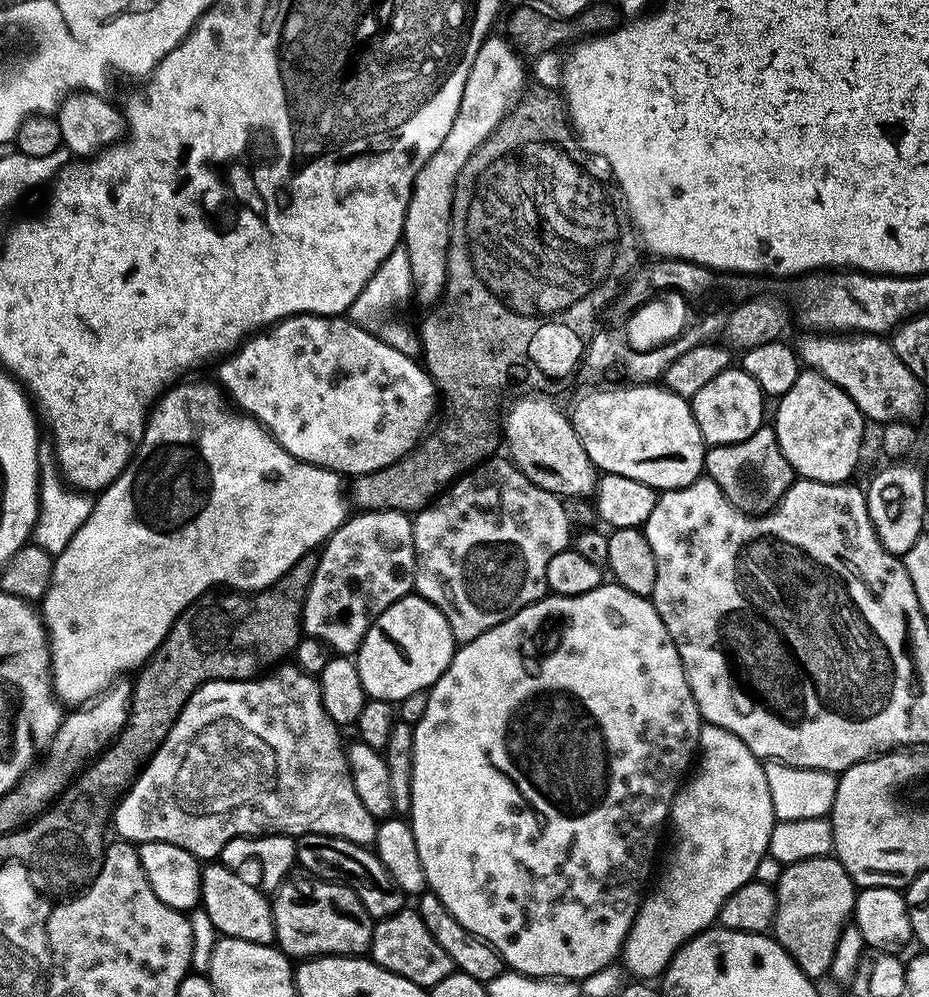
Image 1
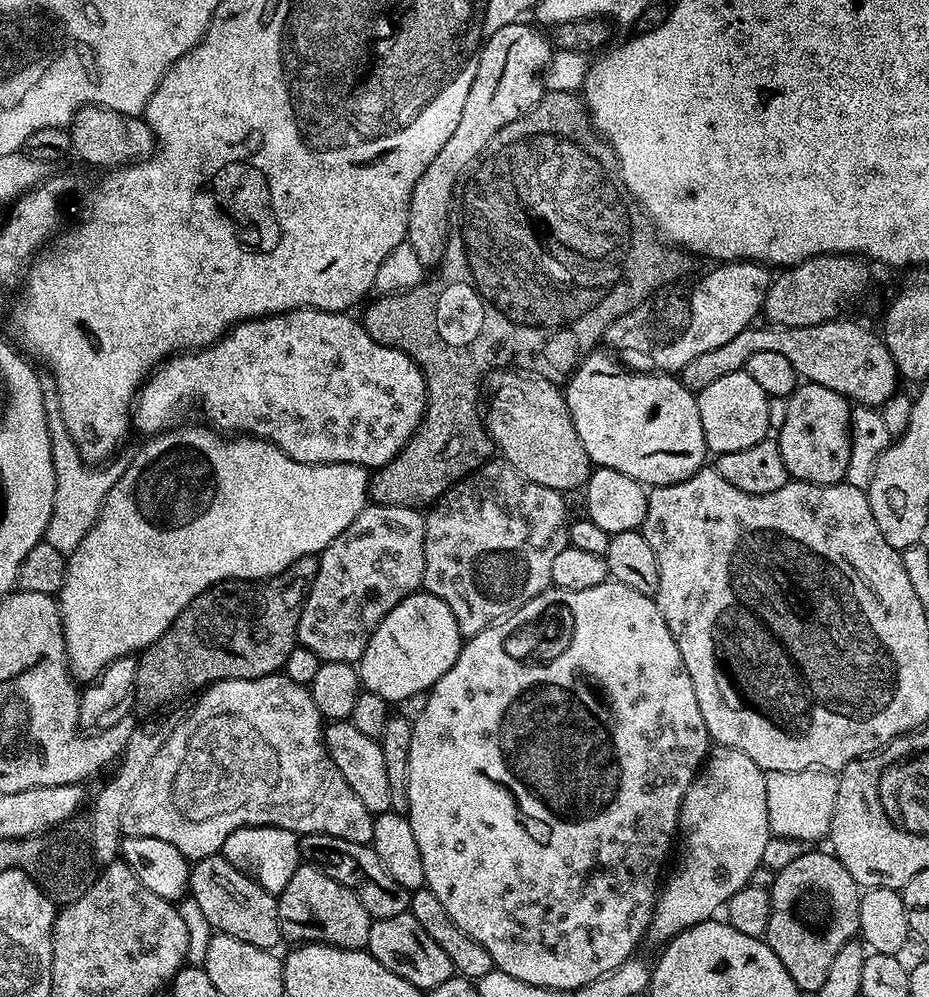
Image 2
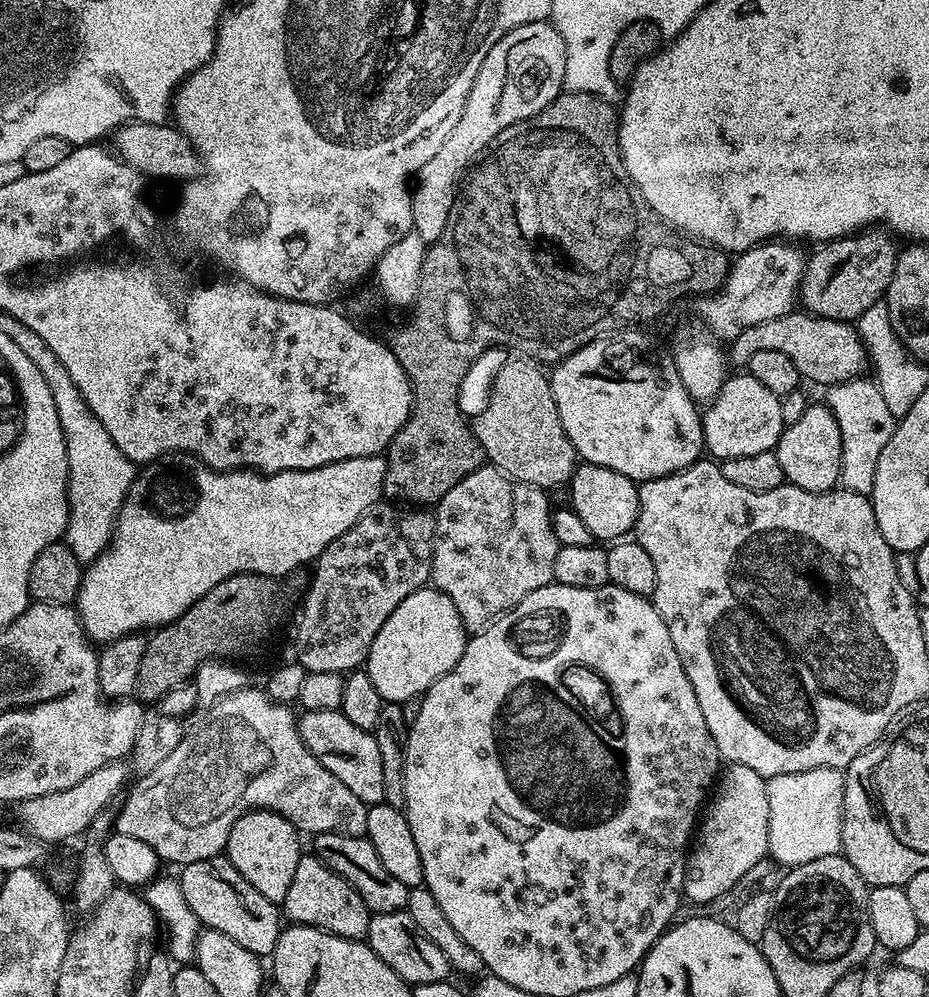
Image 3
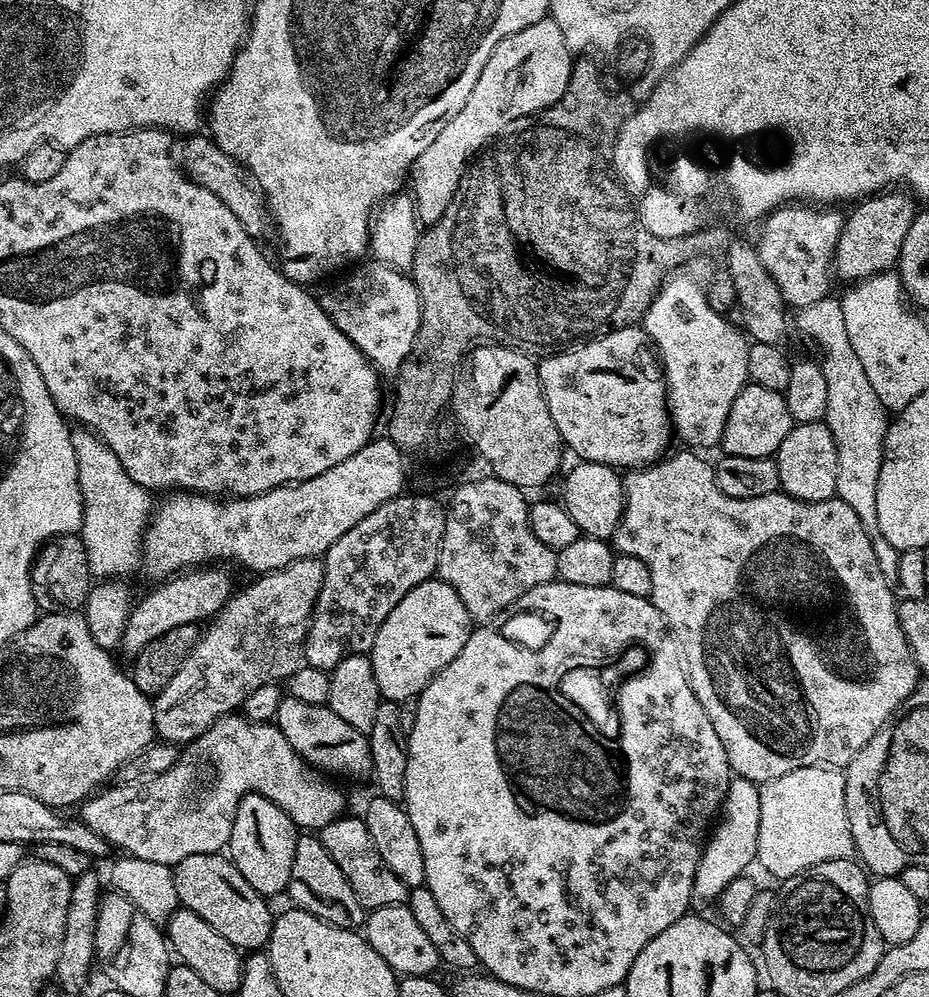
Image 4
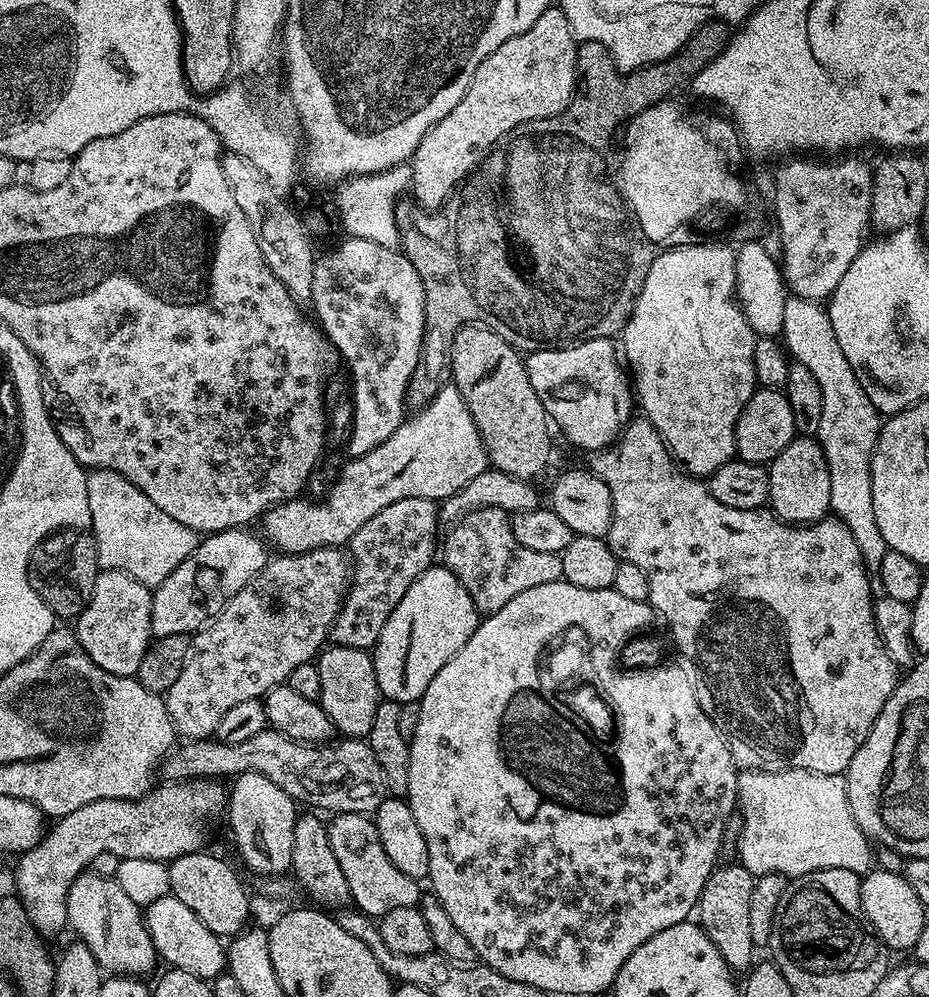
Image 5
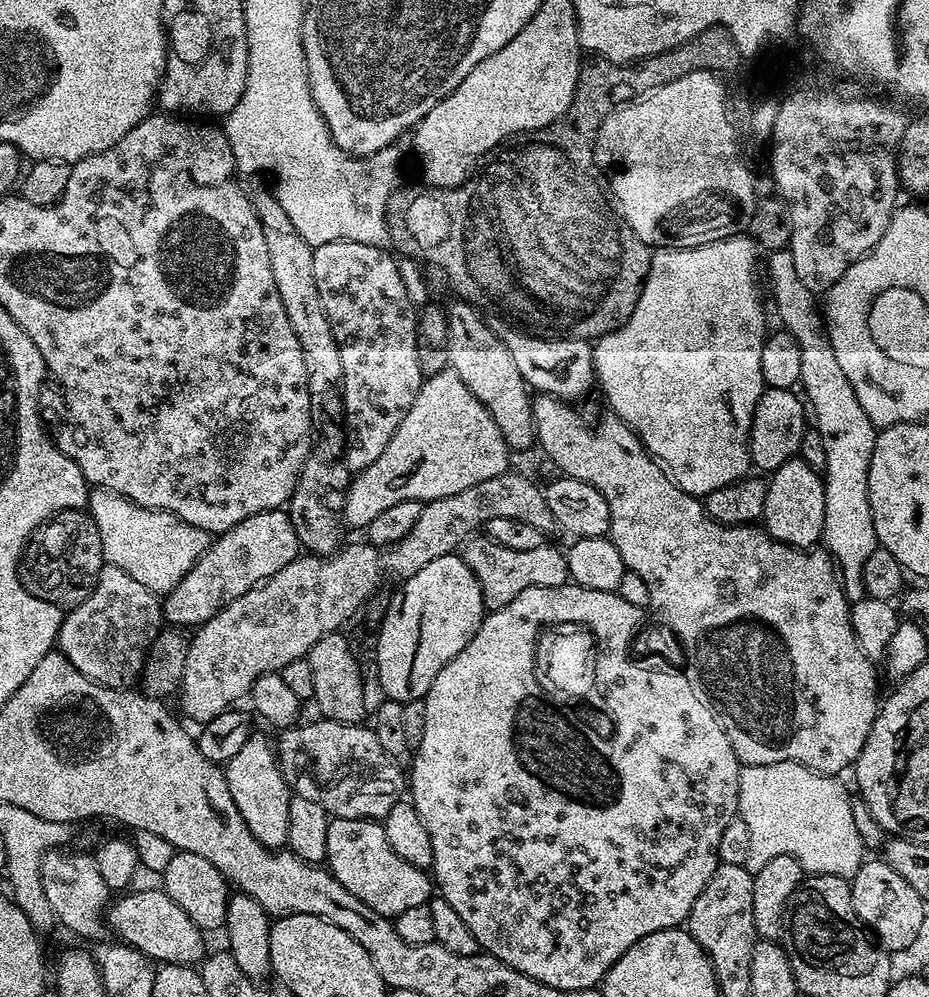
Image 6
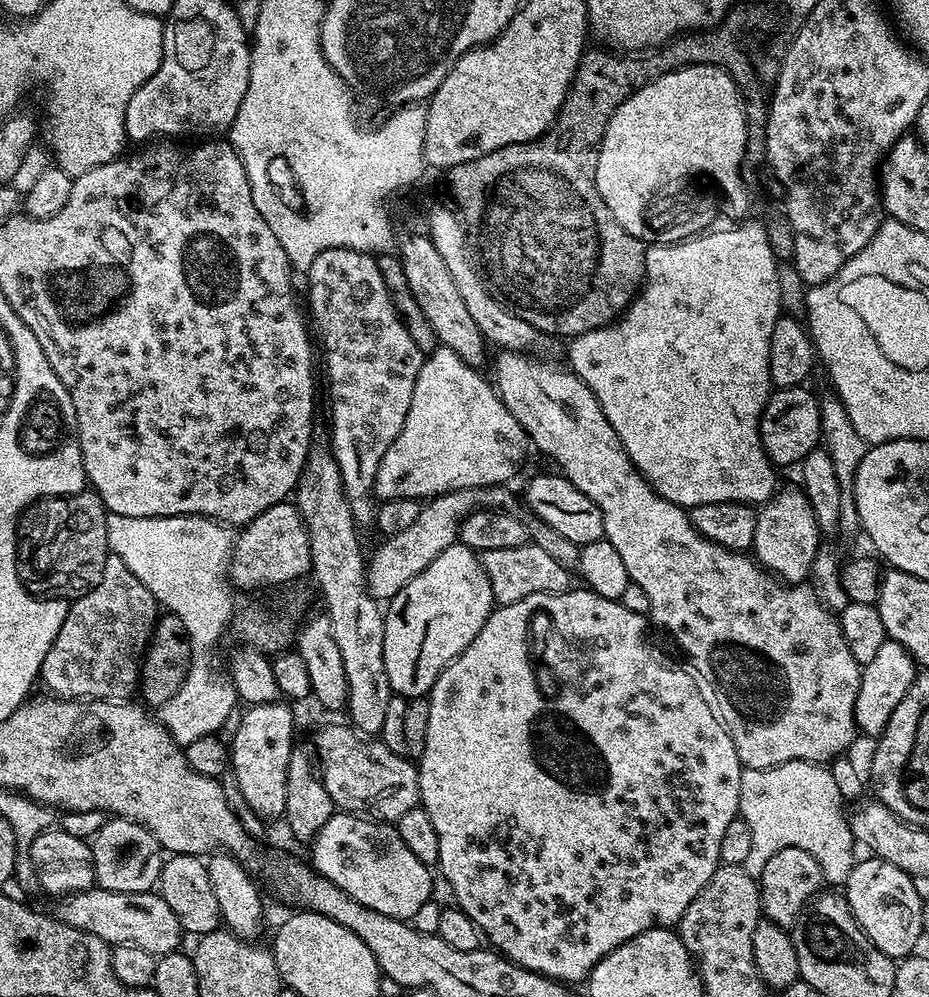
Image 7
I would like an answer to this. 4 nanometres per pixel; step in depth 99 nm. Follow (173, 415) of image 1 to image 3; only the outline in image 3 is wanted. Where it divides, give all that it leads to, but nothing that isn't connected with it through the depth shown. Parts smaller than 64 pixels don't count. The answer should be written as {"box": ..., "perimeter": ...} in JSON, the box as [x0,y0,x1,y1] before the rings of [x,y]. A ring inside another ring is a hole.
{"box":[74,454,388,642],"perimeter":[[[169,454],[159,460],[153,460],[151,464],[143,465],[137,471],[136,481],[128,491],[128,497],[124,499],[124,505],[120,511],[120,517],[116,520],[116,530],[112,534],[112,543],[108,549],[92,564],[84,568],[84,577],[80,583],[80,593],[76,595],[74,607],[80,613],[80,625],[84,627],[84,635],[89,641],[107,642],[117,640],[132,633],[139,633],[144,628],[155,630],[163,625],[176,620],[192,605],[195,600],[202,598],[218,582],[222,582],[231,576],[237,576],[243,572],[253,572],[259,576],[271,576],[281,578],[287,572],[295,570],[299,564],[311,565],[315,561],[318,550],[330,546],[334,538],[338,538],[358,518],[362,518],[365,512],[369,512],[374,505],[381,503],[384,496],[384,479],[388,469],[387,459],[383,455],[367,456],[366,458],[346,458],[333,464],[327,464],[321,468],[307,468],[297,472],[269,472],[261,474],[255,470],[237,470],[234,472],[215,472],[213,468],[207,468],[201,460],[187,454]]]}

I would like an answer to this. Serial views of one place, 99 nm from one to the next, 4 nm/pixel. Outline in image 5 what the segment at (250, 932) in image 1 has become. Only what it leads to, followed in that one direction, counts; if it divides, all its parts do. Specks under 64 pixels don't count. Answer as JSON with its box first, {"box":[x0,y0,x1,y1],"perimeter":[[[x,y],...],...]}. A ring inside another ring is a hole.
{"box":[168,850,248,938],"perimeter":[[[208,850],[182,854],[168,865],[169,890],[185,906],[190,906],[199,920],[221,938],[231,938],[243,932],[248,920],[248,892],[240,876],[220,856],[211,856]]]}

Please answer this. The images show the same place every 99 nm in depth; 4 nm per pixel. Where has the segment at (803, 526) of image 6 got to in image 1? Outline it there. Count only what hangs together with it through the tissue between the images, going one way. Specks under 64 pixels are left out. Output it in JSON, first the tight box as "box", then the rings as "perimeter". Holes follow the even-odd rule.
{"box":[774,370,866,484],"perimeter":[[[804,370],[777,404],[780,405],[774,421],[776,437],[793,473],[805,480],[827,484],[851,481],[852,471],[860,460],[866,417],[847,393],[823,373]]]}

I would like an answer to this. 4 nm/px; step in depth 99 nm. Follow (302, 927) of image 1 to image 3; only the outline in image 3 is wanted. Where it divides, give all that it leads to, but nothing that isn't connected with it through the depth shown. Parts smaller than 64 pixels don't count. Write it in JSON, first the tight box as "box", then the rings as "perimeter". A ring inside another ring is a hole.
{"box":[282,854,370,940],"perimeter":[[[315,854],[301,855],[298,870],[294,870],[294,882],[290,882],[290,890],[286,890],[282,912],[291,923],[320,928],[324,932],[341,936],[347,940],[364,940],[368,935],[368,917],[370,913],[366,902],[362,902],[360,895],[338,873],[327,868]]]}

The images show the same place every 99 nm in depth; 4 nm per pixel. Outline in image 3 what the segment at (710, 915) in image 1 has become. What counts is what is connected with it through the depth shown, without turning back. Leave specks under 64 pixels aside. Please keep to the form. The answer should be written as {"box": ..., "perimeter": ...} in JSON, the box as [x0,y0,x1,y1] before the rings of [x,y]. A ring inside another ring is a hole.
{"box":[684,764,770,904],"perimeter":[[[728,764],[723,769],[698,824],[694,847],[684,872],[684,894],[696,904],[708,904],[724,896],[754,870],[754,862],[768,856],[770,798],[768,781],[750,766]]]}

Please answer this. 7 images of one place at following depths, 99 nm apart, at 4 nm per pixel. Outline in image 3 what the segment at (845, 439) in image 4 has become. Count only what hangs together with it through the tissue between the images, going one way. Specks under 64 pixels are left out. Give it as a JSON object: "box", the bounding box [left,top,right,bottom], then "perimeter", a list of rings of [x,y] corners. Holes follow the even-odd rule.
{"box":[827,378,897,496],"perimeter":[[[857,378],[841,384],[833,384],[827,389],[827,403],[834,418],[838,418],[838,430],[842,430],[842,466],[840,484],[868,496],[874,486],[874,472],[878,470],[878,457],[886,450],[890,434],[896,429],[897,416],[890,414],[882,390],[872,378]]]}

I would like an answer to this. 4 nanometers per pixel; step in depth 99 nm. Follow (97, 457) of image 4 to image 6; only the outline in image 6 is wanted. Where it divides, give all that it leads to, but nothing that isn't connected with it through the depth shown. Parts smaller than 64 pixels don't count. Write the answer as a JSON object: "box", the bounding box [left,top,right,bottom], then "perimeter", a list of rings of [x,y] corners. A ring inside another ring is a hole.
{"box":[86,488,210,594],"perimeter":[[[105,488],[89,491],[86,511],[94,518],[98,534],[102,534],[105,561],[126,570],[130,578],[157,594],[167,594],[178,586],[210,545],[209,533],[198,530],[198,526],[190,526],[190,522],[182,522],[182,518],[169,512],[138,506]]]}

